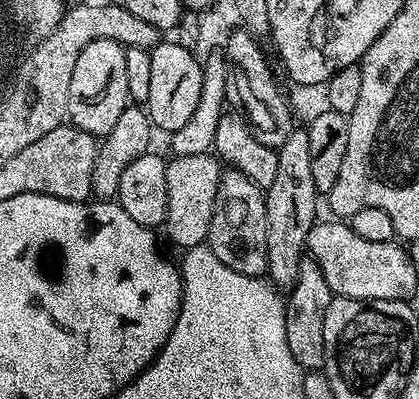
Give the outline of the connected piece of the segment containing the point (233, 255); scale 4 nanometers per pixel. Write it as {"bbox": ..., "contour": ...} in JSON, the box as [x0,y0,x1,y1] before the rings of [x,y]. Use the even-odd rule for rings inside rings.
{"bbox":[206,168,268,278],"contour":[[[226,168],[218,179],[216,204],[212,224],[206,237],[211,252],[220,256],[235,272],[249,278],[261,278],[268,268],[268,240],[266,239],[266,195],[263,187],[252,184],[237,168]]]}

